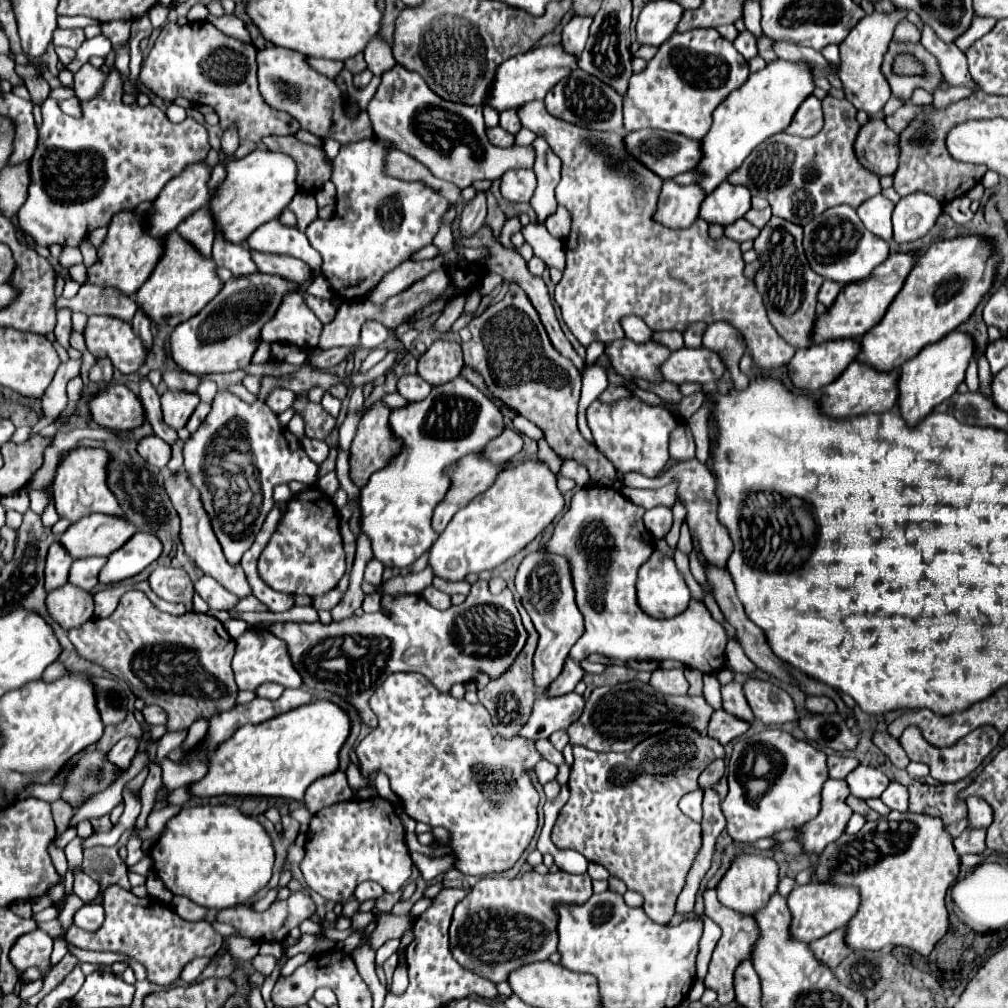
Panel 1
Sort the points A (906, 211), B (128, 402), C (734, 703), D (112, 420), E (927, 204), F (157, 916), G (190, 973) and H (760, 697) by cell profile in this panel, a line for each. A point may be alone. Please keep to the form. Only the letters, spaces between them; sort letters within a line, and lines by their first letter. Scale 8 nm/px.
A E
B D
C
F
G
H

